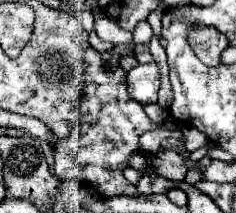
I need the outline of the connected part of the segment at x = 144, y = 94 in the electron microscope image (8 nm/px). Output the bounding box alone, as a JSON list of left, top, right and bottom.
[126,63,160,105]

